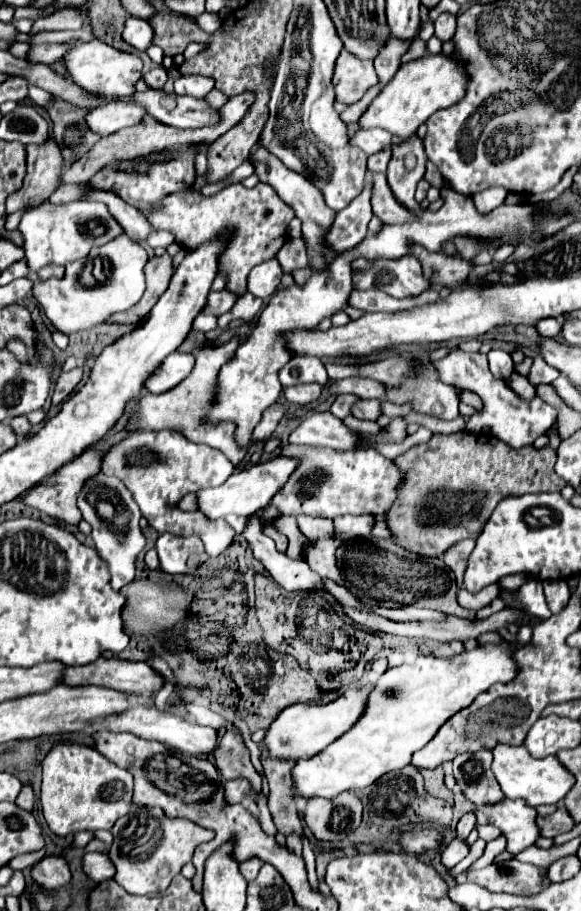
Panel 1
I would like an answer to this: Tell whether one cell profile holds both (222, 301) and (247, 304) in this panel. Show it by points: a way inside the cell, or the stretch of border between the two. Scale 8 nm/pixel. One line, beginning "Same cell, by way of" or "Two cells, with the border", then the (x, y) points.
Two cells, with the border (218, 318), (220, 315), (223, 315), (224, 313), (230, 311), (230, 309), (232, 309), (232, 307), (236, 304), (236, 301), (241, 296)

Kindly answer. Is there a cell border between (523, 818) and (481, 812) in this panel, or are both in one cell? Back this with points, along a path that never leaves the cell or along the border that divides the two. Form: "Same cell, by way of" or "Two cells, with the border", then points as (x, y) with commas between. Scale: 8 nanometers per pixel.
Same cell, by way of (502, 820)

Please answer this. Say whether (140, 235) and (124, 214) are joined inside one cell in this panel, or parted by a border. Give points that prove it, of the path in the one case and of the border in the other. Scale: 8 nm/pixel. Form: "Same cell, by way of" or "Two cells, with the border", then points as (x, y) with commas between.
Same cell, by way of (134, 225)

